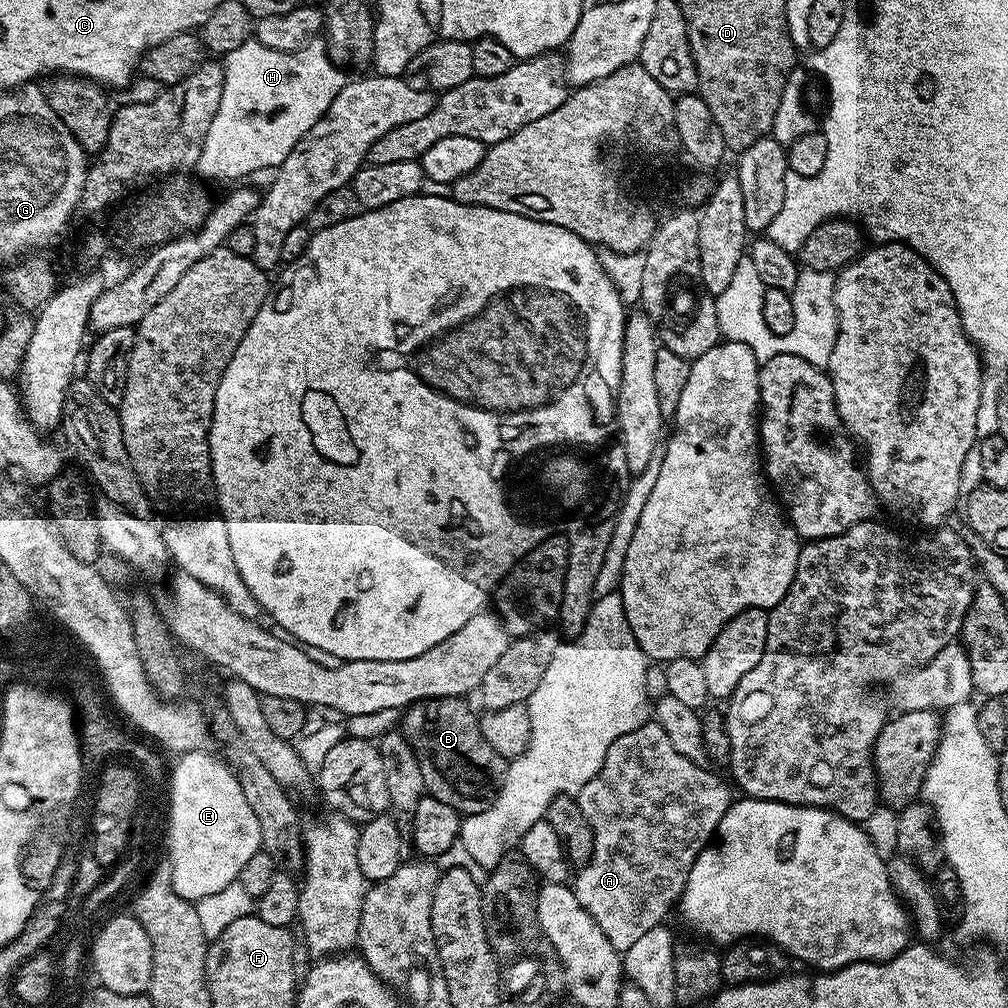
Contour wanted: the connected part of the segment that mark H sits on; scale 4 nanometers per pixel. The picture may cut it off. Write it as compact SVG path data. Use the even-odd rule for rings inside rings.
M250 38L246 42L242 42L242 46L238 46L238 50L230 50L227 56L223 57L222 63L224 66L222 102L218 102L218 114L214 114L214 122L210 122L210 131L206 134L206 142L202 146L200 161L195 166L195 171L201 172L208 180L236 180L232 182L240 182L243 181L240 180L243 176L252 176L255 172L262 171L263 168L269 168L269 170L279 168L282 162L286 162L290 150L294 150L294 146L298 146L300 139L316 125L318 118L322 118L322 114L326 114L330 102L334 102L334 98L343 90L346 83L345 73L333 64L332 59L328 56L325 41L320 38L311 40L309 44L302 46L302 50L294 50L293 52L270 50L270 46L262 46L262 42Z

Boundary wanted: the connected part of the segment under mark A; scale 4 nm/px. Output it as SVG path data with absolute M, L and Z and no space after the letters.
M647 722L618 738L606 752L604 765L601 766L594 778L591 778L590 782L586 782L586 786L582 786L579 790L578 801L582 813L590 822L594 834L594 854L590 858L590 862L575 873L574 891L578 902L582 902L582 906L590 914L590 918L594 918L594 922L598 922L598 926L602 926L602 934L606 934L606 938L610 938L610 946L614 946L616 951L621 954L630 946L634 946L634 942L638 942L638 938L642 938L647 932L654 930L654 926L667 921L668 911L671 908L673 911L677 907L680 896L684 893L684 887L690 878L690 870L694 866L698 854L702 854L702 850L707 848L713 837L717 835L722 818L730 803L729 785L727 783L724 785L714 773L707 772L708 770L705 765L690 762L690 758L678 754L678 750L674 750L673 744L670 743L670 738L666 738L666 730L662 730L662 726L658 726L655 722Z

